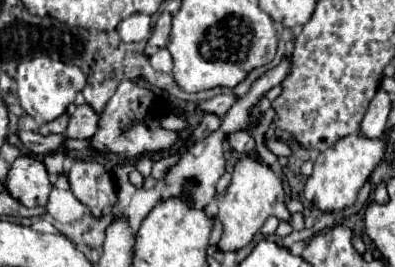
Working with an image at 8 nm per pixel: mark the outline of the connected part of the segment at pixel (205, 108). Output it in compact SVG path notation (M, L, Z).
M217 95L217 97L213 97L213 99L201 101L201 103L197 105L197 109L203 111L203 113L215 113L215 115L223 117L223 115L231 109L231 105L233 105L235 101L237 101L235 95Z

